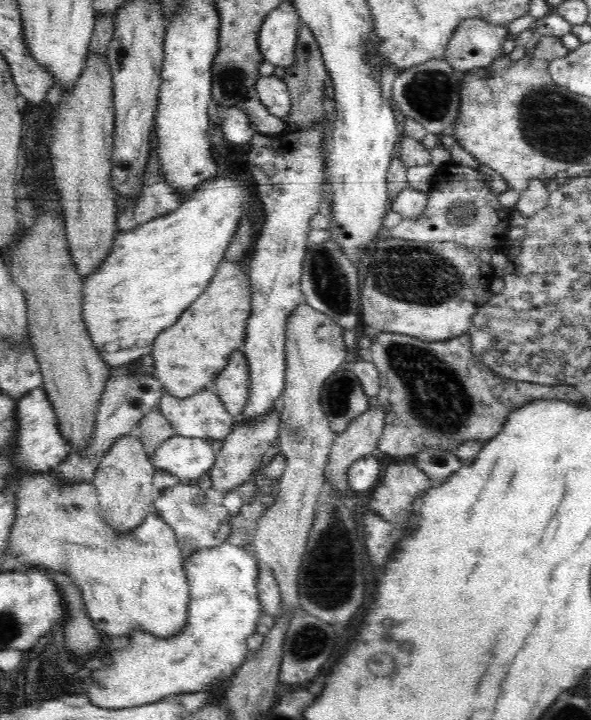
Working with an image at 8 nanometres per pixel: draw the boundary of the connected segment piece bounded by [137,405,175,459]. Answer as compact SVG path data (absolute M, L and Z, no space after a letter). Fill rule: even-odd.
M157 405L139 422L137 433L147 457L152 459L154 450L158 450L158 446L164 440L172 438L175 435L175 430L168 419L159 411Z

